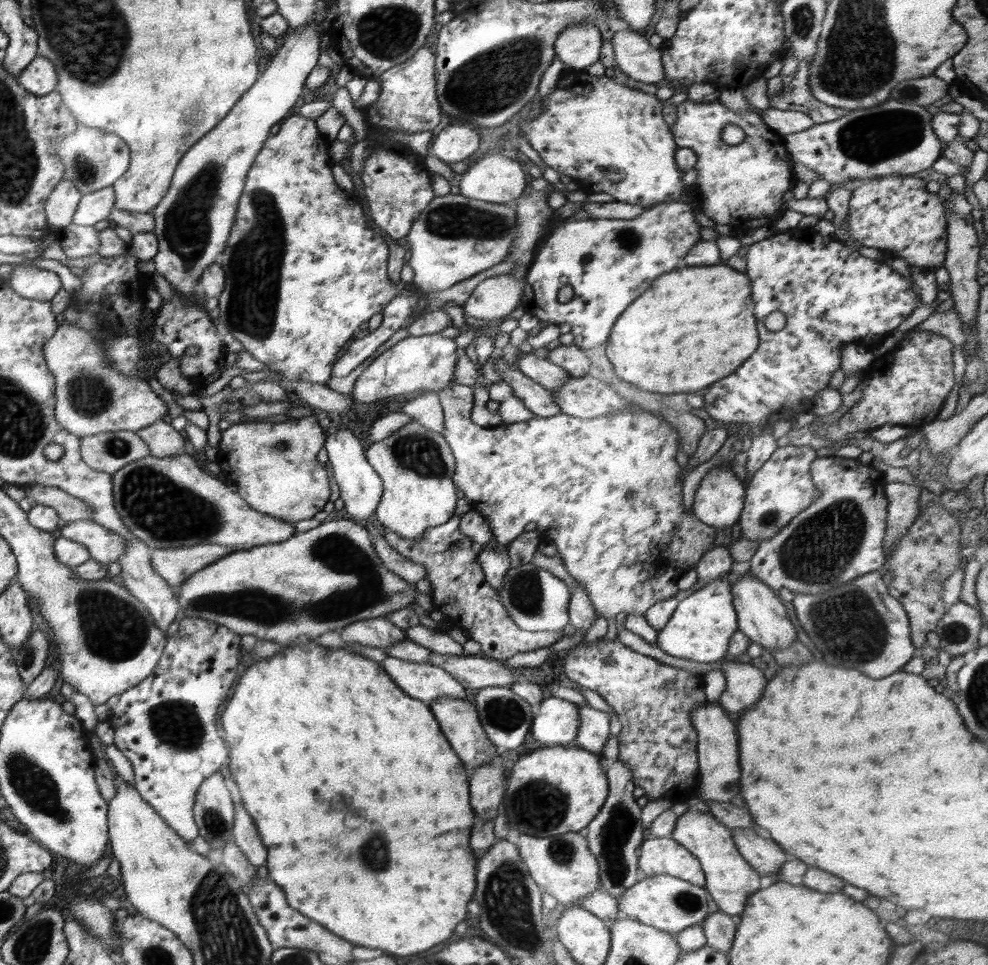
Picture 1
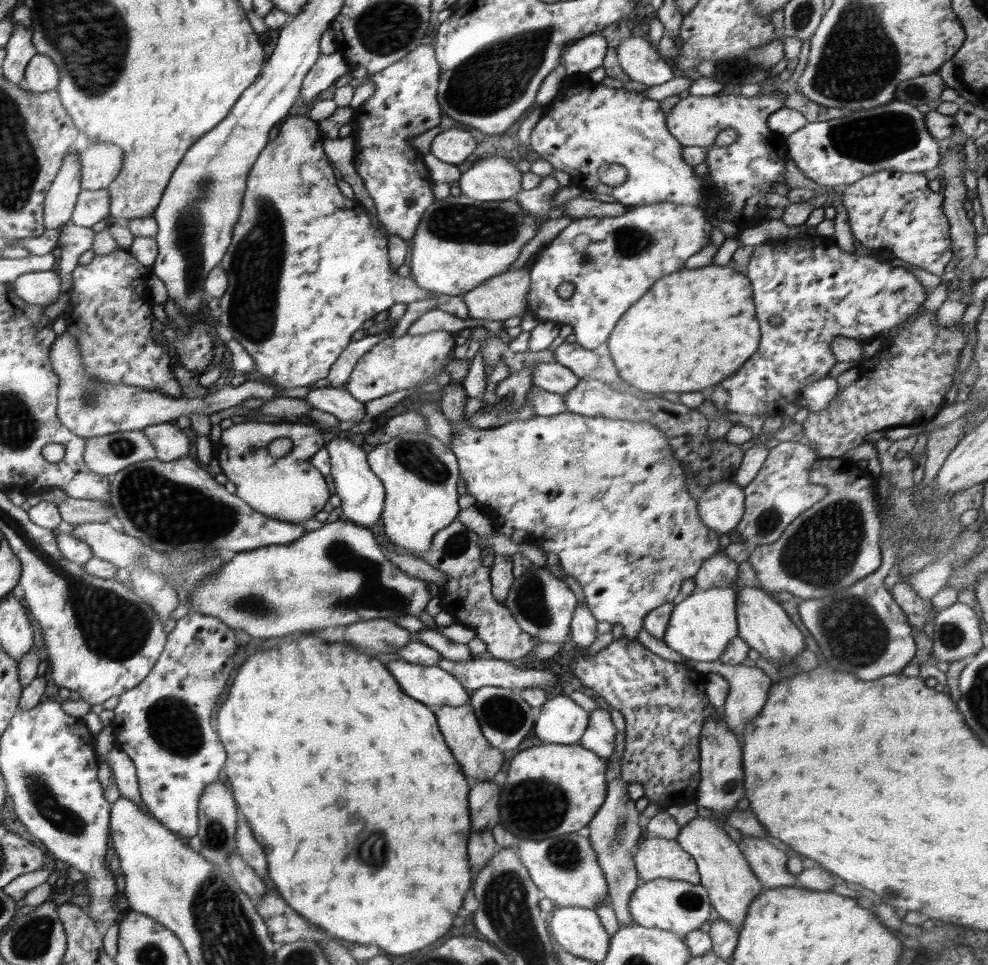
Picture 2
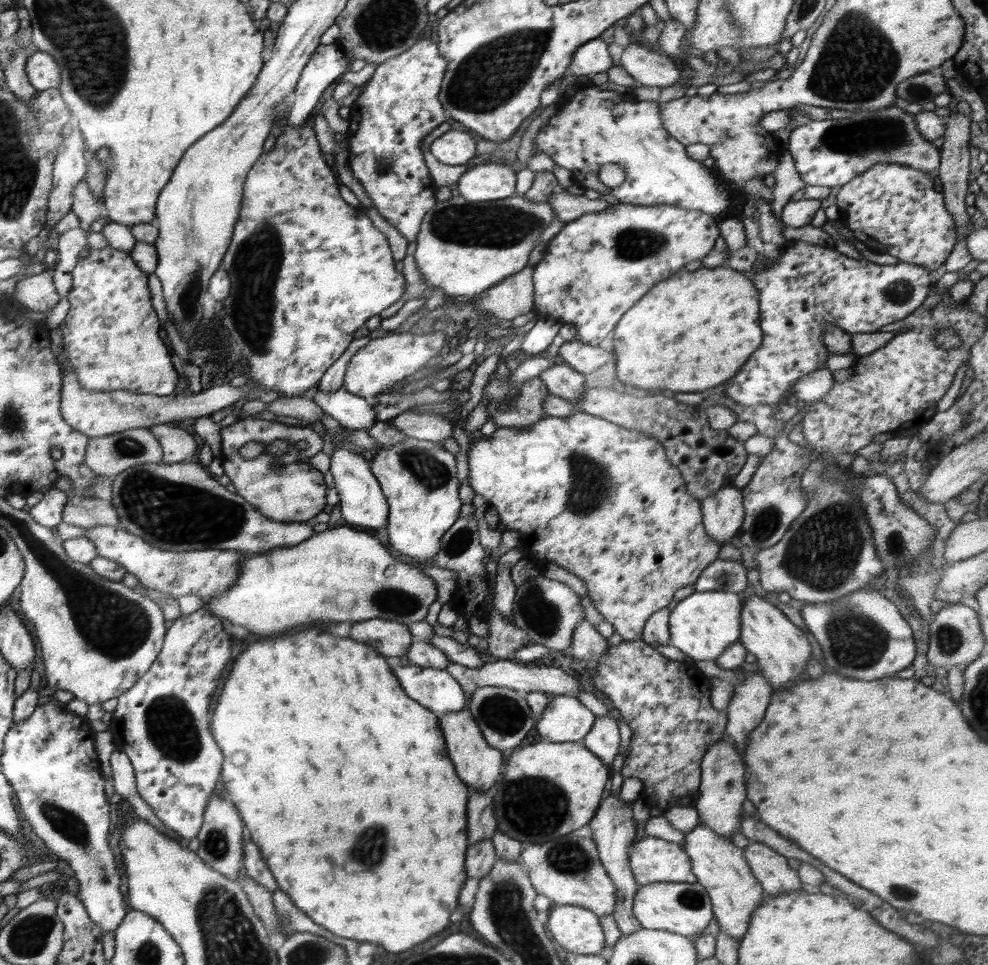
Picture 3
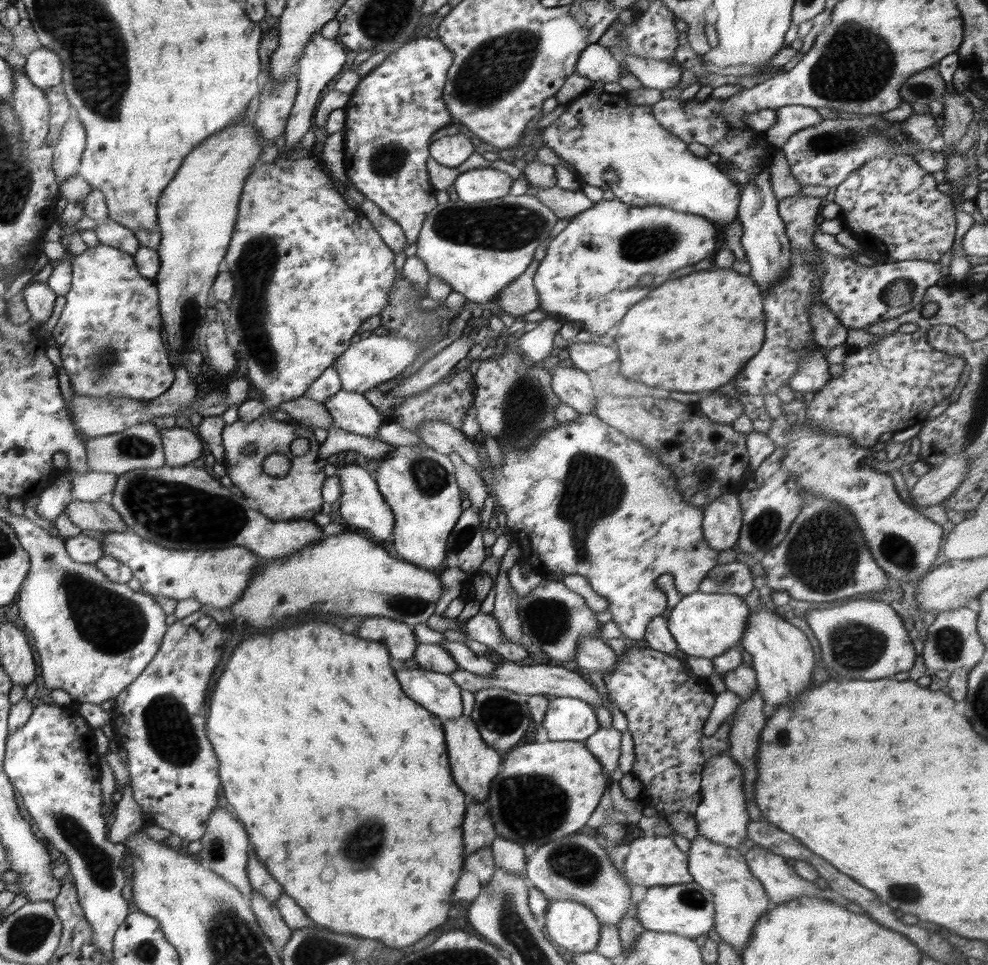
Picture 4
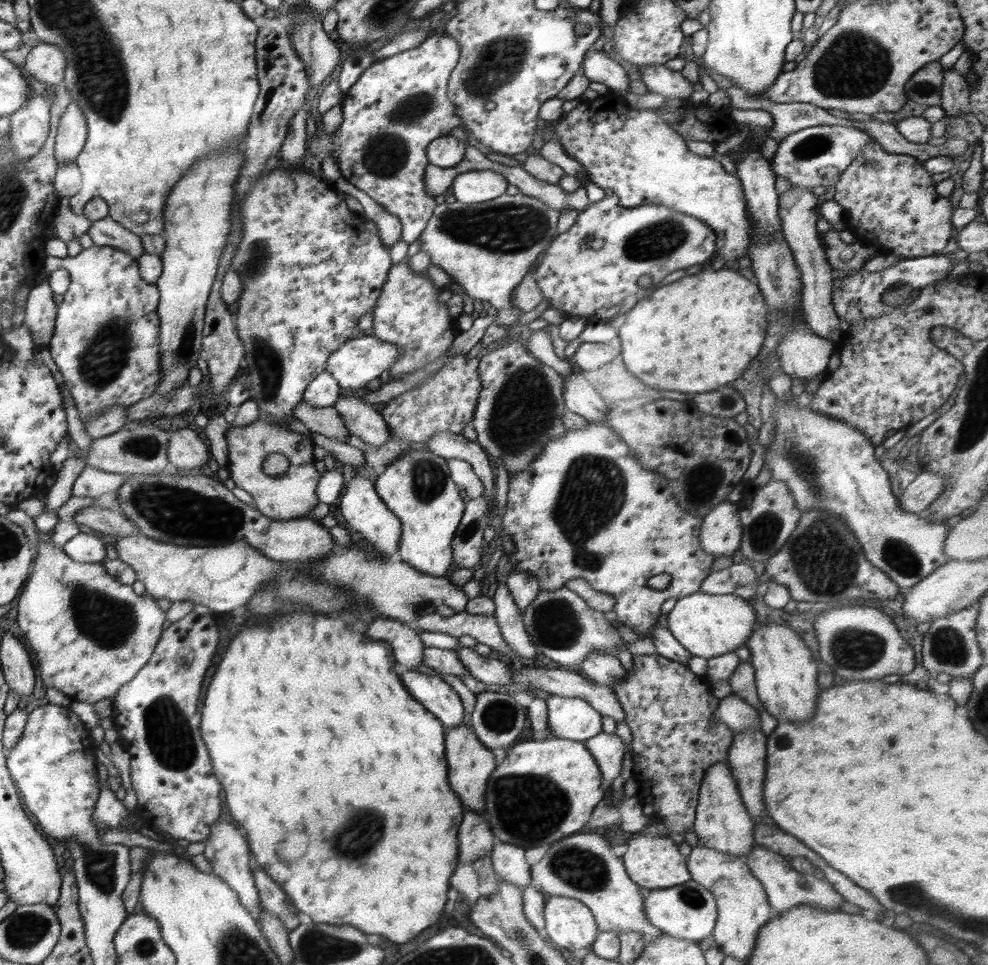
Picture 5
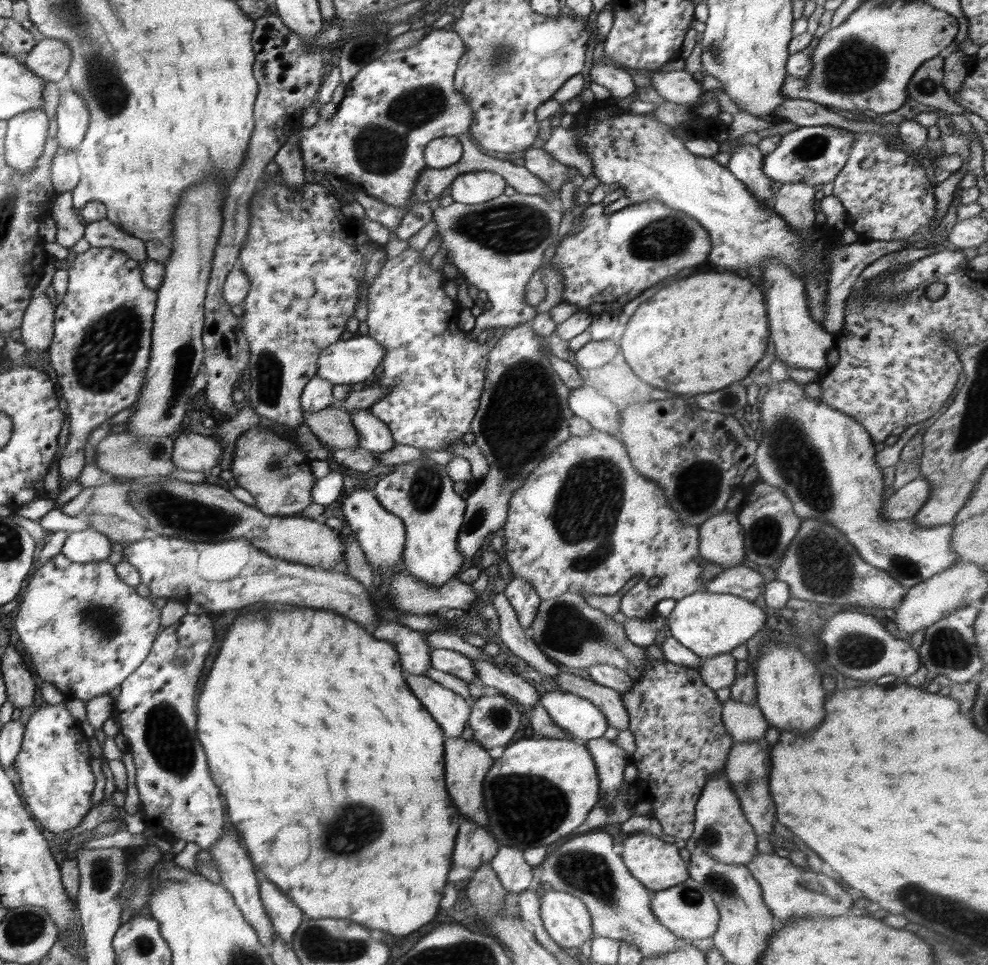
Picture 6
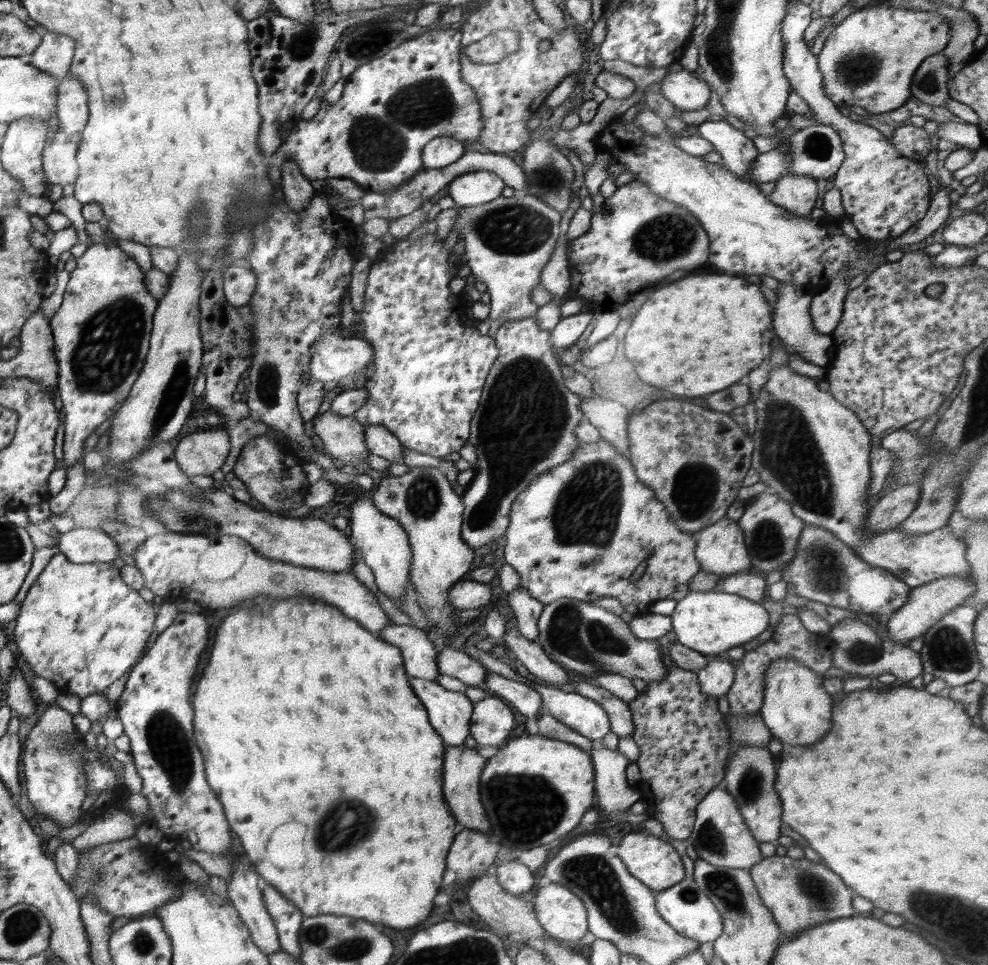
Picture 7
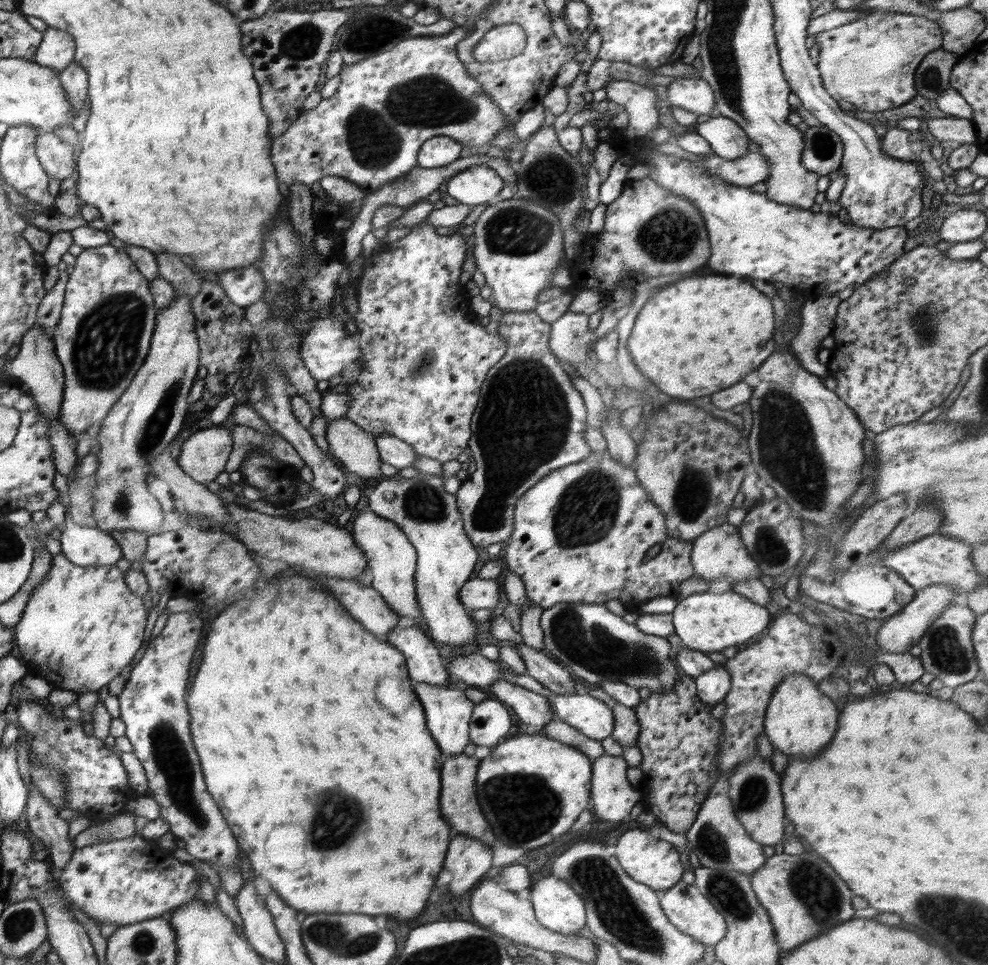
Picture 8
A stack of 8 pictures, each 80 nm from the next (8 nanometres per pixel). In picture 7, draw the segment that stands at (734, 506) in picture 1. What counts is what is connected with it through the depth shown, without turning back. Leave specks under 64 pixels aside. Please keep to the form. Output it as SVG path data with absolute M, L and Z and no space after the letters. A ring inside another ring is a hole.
M722 517L713 525L705 526L696 534L697 547L695 557L698 559L701 570L708 574L717 574L720 578L736 573L749 572L752 565L745 545L745 536L738 523L729 517Z

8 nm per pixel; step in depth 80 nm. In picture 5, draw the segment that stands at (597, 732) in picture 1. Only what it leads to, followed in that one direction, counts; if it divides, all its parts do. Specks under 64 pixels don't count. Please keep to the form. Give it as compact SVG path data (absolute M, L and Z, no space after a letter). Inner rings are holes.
M616 733L600 734L586 740L585 745L596 759L601 772L601 789L610 788L614 778L620 775L622 760L624 760L625 744Z

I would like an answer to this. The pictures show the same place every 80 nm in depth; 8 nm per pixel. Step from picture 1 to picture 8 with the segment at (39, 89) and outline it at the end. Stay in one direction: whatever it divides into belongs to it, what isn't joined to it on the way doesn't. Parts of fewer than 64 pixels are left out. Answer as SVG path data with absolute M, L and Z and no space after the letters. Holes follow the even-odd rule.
M47 27L45 38L33 54L32 60L42 66L49 66L58 73L73 62L75 55L75 40L71 34Z

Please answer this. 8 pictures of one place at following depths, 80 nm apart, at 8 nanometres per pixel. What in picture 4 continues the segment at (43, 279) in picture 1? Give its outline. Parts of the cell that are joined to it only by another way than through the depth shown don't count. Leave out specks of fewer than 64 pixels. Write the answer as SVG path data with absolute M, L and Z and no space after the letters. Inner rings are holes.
M30 280L23 288L22 294L31 319L38 324L37 332L41 332L42 338L46 338L48 341L51 334L45 331L42 326L52 314L57 293L47 282Z

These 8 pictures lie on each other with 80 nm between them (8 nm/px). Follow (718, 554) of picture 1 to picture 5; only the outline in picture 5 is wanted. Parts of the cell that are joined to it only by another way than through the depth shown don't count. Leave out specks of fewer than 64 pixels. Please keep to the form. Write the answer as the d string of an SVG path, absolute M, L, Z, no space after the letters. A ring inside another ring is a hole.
M732 563L728 568L712 571L703 580L700 591L706 594L733 594L752 600L760 581L746 563Z

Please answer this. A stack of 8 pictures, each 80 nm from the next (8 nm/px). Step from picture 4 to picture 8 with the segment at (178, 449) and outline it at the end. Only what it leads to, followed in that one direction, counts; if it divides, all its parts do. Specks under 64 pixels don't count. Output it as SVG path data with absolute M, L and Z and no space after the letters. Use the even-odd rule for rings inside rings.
M205 424L182 443L177 464L196 482L211 482L224 472L232 443L230 430Z

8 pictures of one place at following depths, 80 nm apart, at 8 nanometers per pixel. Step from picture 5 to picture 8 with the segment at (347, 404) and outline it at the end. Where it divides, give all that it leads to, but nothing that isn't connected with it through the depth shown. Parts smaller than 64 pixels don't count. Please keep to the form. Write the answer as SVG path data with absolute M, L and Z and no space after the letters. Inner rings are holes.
M392 435L375 436L376 448L383 462L394 466L396 469L414 468L420 457L412 446Z

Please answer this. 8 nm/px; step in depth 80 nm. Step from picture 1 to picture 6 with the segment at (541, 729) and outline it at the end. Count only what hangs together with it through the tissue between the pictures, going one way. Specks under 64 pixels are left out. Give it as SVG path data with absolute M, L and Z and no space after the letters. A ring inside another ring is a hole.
M548 691L539 703L552 717L556 726L569 732L570 738L578 744L600 738L608 728L604 713L589 700L562 691Z

